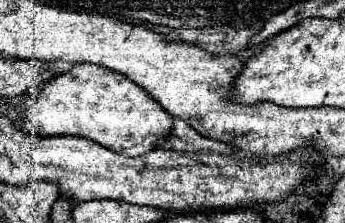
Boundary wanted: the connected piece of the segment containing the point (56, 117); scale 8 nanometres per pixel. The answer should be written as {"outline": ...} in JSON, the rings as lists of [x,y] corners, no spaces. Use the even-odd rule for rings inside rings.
{"outline":[[[74,64],[66,74],[48,80],[40,96],[34,98],[22,112],[22,130],[32,136],[80,136],[122,156],[148,154],[156,146],[156,138],[160,138],[160,134],[168,134],[168,126],[172,126],[172,116],[166,114],[164,108],[144,92],[144,88],[122,74],[92,64]]]}

